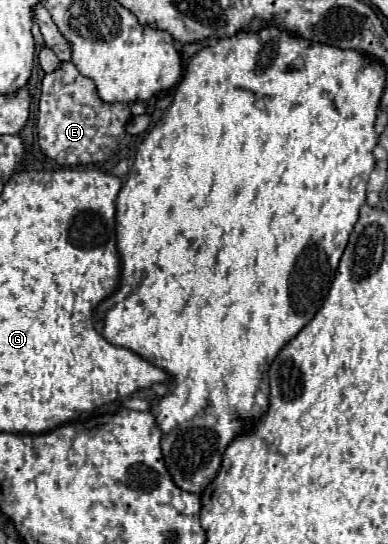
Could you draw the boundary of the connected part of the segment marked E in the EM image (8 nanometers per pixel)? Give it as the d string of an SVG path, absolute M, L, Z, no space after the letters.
M61 63L57 71L45 75L41 85L37 115L39 145L43 153L61 167L103 163L129 143L131 137L125 135L125 123L129 117L131 111L127 103L103 103L93 79L81 75L73 63Z

